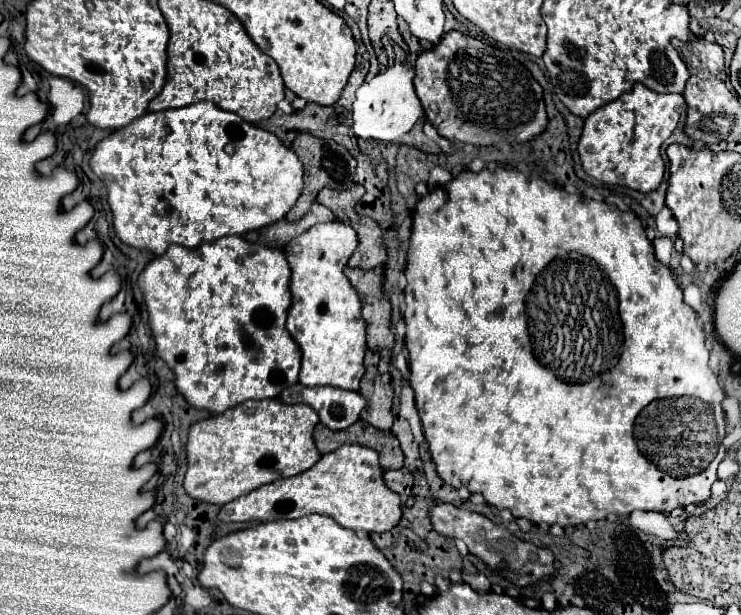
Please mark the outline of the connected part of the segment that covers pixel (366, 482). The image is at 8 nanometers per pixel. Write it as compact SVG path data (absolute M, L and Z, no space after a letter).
M341 445L335 453L323 455L317 465L303 471L301 475L279 479L255 489L221 507L221 521L277 521L277 519L299 519L311 513L327 515L341 527L363 531L363 533L385 533L391 531L401 519L401 501L383 481L383 469L379 467L377 453L361 445Z

